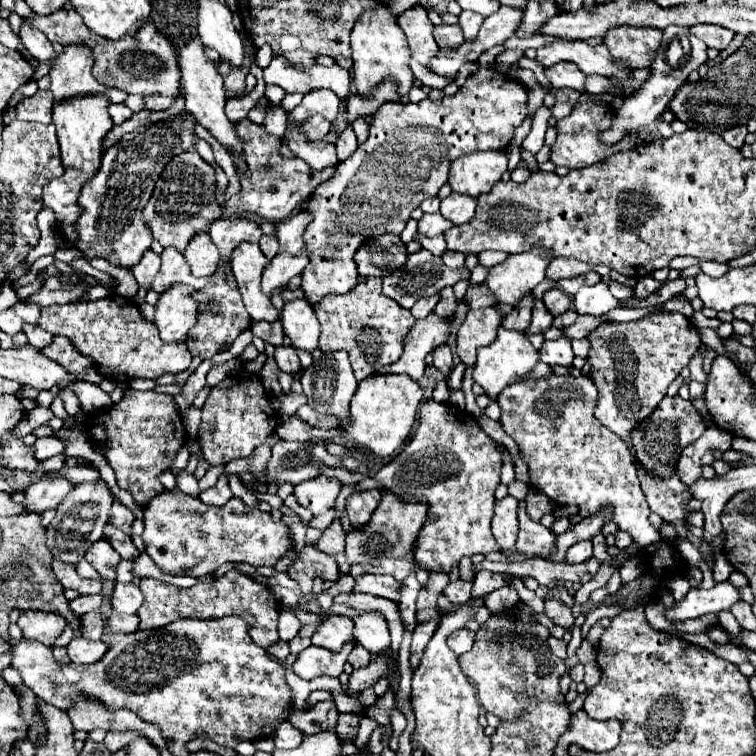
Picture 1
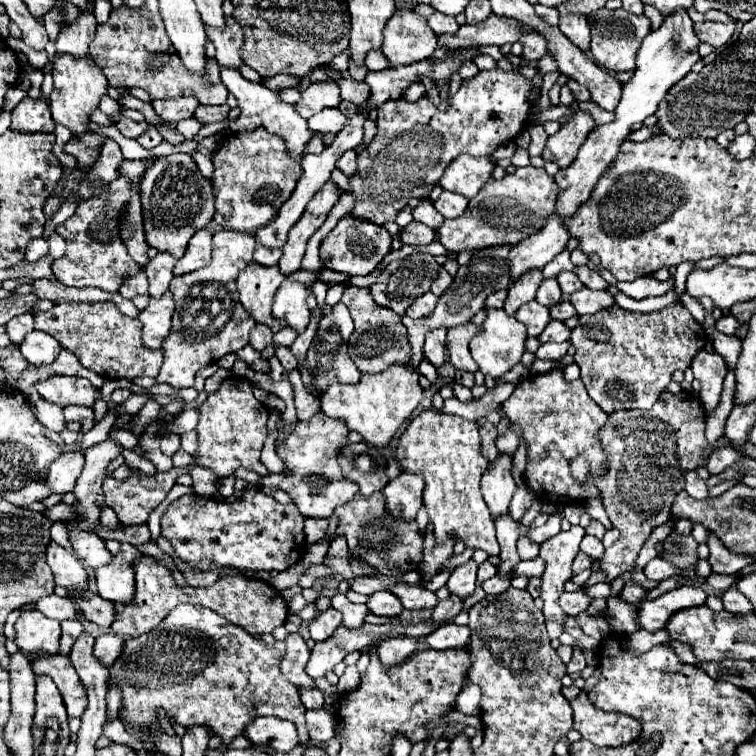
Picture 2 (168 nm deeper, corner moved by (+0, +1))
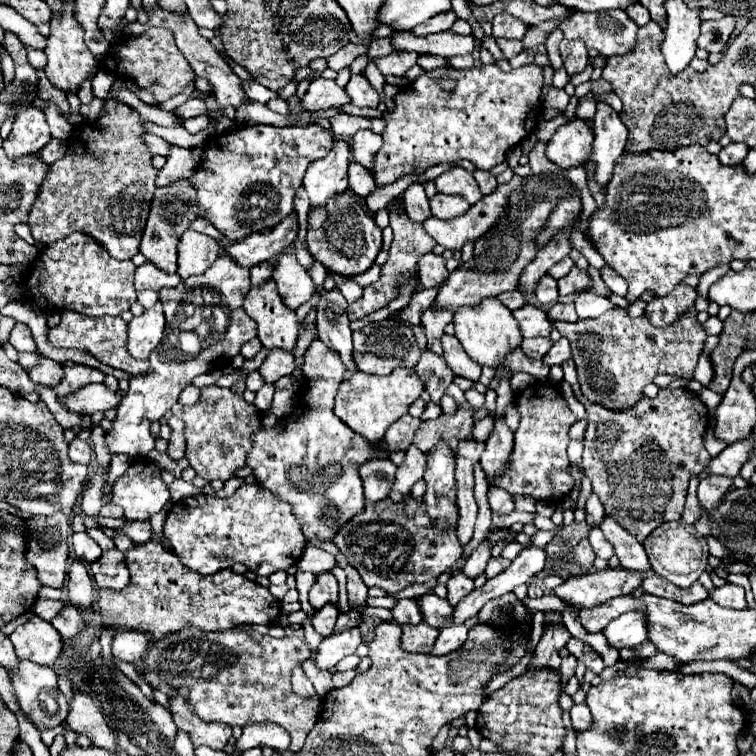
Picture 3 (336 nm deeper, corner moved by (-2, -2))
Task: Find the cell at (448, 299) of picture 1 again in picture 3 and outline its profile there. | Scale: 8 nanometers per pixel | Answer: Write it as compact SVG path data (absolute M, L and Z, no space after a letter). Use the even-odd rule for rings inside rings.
M427 252L419 258L419 282L423 284L423 288L433 288L439 286L447 280L449 272L445 268L445 260L443 256L437 256L433 252Z

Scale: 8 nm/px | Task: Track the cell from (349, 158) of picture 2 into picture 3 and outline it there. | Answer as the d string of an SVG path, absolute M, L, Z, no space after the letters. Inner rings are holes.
M353 162L351 166L349 166L349 188L353 188L355 192L357 192L357 196L369 196L377 186L375 186L375 180L373 180L373 174L367 170L367 168L363 168L361 164L357 164L357 162Z

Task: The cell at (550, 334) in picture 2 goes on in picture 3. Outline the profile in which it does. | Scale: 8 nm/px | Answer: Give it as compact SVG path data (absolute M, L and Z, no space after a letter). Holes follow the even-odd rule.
M527 338L527 340L523 340L521 348L529 358L541 360L547 354L547 350L551 348L551 340L549 338Z

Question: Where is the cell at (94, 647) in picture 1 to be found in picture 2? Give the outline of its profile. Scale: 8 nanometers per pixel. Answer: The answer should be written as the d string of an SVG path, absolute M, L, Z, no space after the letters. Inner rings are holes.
M109 633L109 635L101 635L97 637L95 641L95 647L93 647L93 653L95 657L105 665L105 667L111 667L115 663L115 659L119 657L121 649L123 649L123 643L125 639Z

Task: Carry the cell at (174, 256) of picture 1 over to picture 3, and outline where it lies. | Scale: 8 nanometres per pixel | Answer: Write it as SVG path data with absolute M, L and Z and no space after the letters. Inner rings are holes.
M145 262L143 266L137 268L135 272L135 290L137 292L143 292L147 288L151 290L161 290L161 288L167 288L167 286L175 286L179 284L181 278L177 274L167 274L163 270L159 270L157 266L153 266L151 262Z

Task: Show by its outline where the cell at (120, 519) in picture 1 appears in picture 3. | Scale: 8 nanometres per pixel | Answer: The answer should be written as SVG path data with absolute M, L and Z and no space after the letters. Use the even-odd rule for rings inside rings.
M113 548L107 550L91 564L91 576L97 582L99 588L111 588L111 590L121 590L129 584L129 570L123 562L123 552Z

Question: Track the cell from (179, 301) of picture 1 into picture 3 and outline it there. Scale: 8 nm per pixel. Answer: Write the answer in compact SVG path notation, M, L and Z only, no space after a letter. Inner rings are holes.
M161 302L153 308L145 310L139 318L133 318L129 324L129 338L127 338L127 352L133 358L147 360L151 350L159 344L165 330L165 316Z

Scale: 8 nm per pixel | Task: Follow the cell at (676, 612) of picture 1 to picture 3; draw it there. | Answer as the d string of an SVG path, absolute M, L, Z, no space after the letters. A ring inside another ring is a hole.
M627 612L627 614L615 618L613 622L609 622L609 626L603 630L603 634L611 648L617 648L617 650L633 648L647 640L645 614L643 612Z

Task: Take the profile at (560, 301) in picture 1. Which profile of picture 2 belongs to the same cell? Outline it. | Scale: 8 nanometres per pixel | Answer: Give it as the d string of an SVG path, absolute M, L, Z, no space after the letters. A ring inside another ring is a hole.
M543 279L543 283L537 289L537 301L545 307L553 307L561 301L561 297L563 297L563 293L559 289L557 279Z

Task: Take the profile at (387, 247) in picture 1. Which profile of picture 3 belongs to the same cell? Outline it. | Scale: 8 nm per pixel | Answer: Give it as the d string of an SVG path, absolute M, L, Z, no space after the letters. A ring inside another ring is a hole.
M349 188L341 196L335 196L335 200L329 200L327 208L315 208L315 212L309 212L307 248L325 268L343 276L357 276L373 266L375 256L381 250L381 228L369 214L365 214L363 206L355 200L355 192Z

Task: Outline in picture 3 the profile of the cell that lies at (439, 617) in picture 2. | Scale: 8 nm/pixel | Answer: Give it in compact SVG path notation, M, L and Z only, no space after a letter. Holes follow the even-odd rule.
M463 570L453 572L451 578L449 578L449 582L447 582L447 590L449 590L447 600L449 600L449 604L451 604L451 606L457 606L457 602L459 602L461 598L465 598L473 588L475 588L475 586L473 586L471 576L467 578L467 574L465 574Z

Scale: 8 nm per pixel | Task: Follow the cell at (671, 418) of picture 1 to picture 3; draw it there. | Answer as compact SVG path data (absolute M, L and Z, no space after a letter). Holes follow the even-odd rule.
M677 388L659 390L655 398L643 398L639 404L633 404L627 410L607 410L599 404L591 404L589 400L583 406L587 410L583 470L593 484L593 492L601 498L605 512L619 520L619 524L639 542L643 542L663 522L681 520L689 480L699 476L711 460L703 446L709 414L701 398L687 388Z

